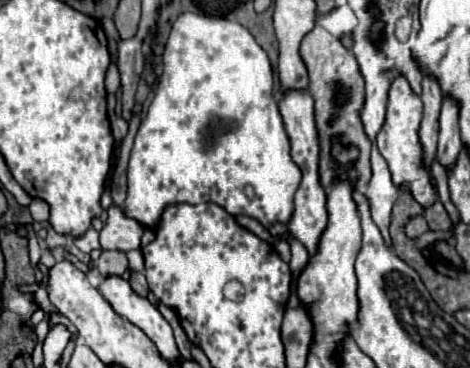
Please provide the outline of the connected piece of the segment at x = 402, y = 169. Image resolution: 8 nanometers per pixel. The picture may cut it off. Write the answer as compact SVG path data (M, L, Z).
M397 76L391 82L391 88L389 88L387 114L385 114L383 128L377 134L377 146L379 146L381 156L389 164L393 184L397 188L407 184L411 196L423 208L429 208L439 200L439 194L437 194L437 188L431 184L431 170L425 166L425 160L423 160L423 146L421 146L421 140L419 140L421 118L423 118L423 102L421 102L421 98L411 90L411 86L409 86L405 76Z

